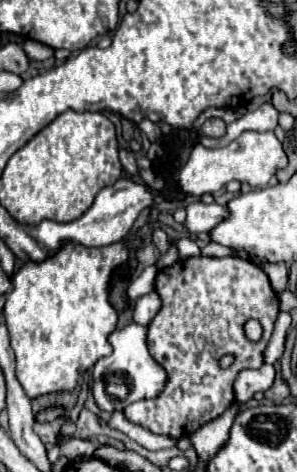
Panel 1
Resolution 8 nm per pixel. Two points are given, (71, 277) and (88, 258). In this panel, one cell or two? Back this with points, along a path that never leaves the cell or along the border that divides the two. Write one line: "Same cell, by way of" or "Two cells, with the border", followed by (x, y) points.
Same cell, by way of (74, 263)

